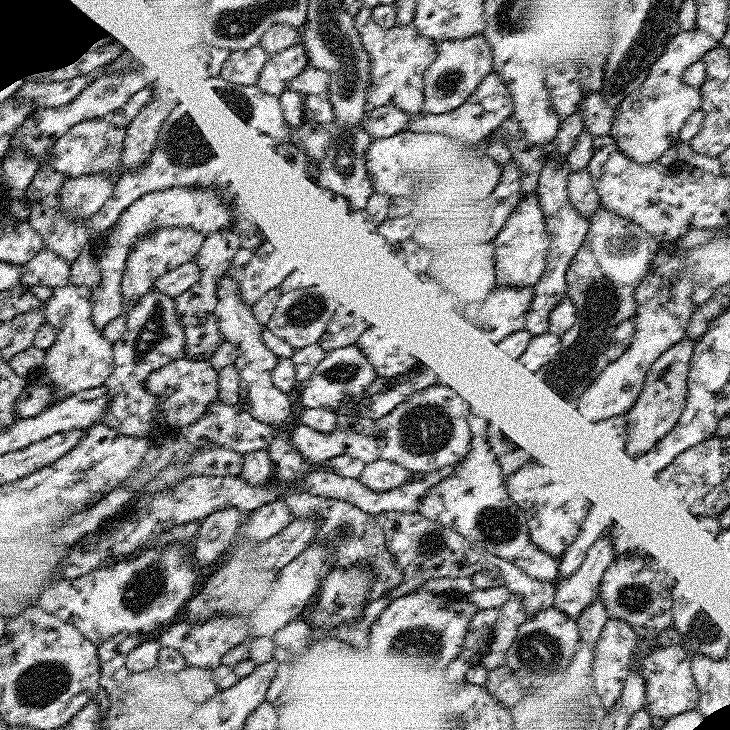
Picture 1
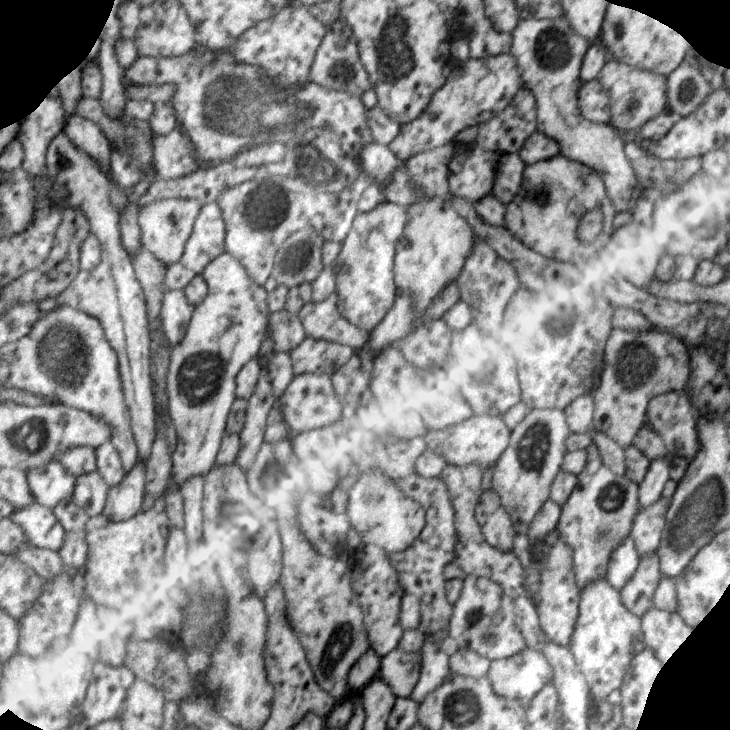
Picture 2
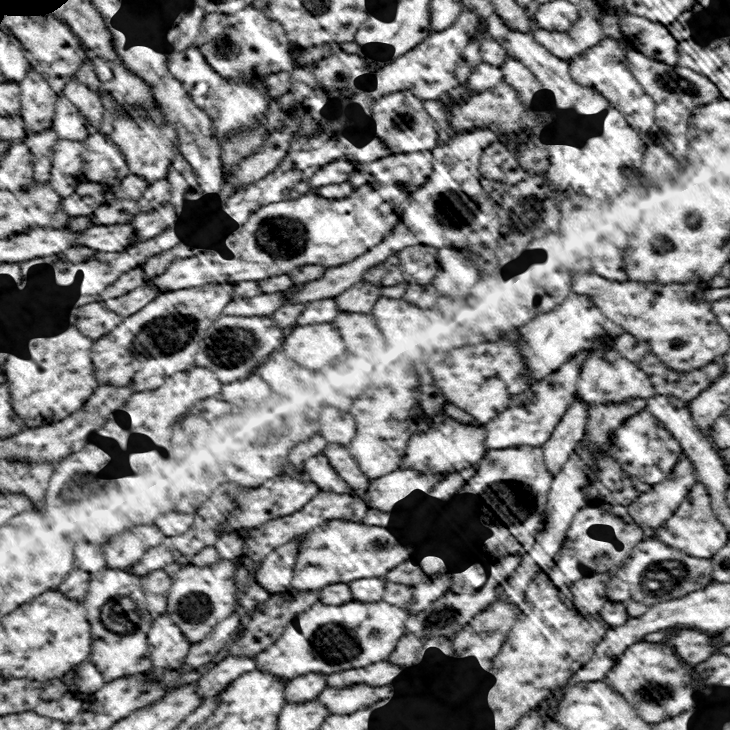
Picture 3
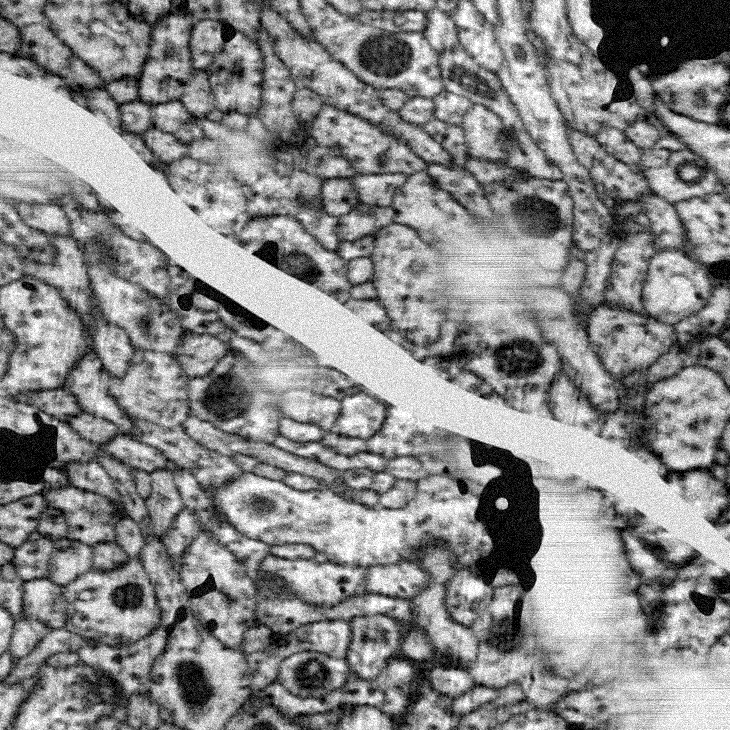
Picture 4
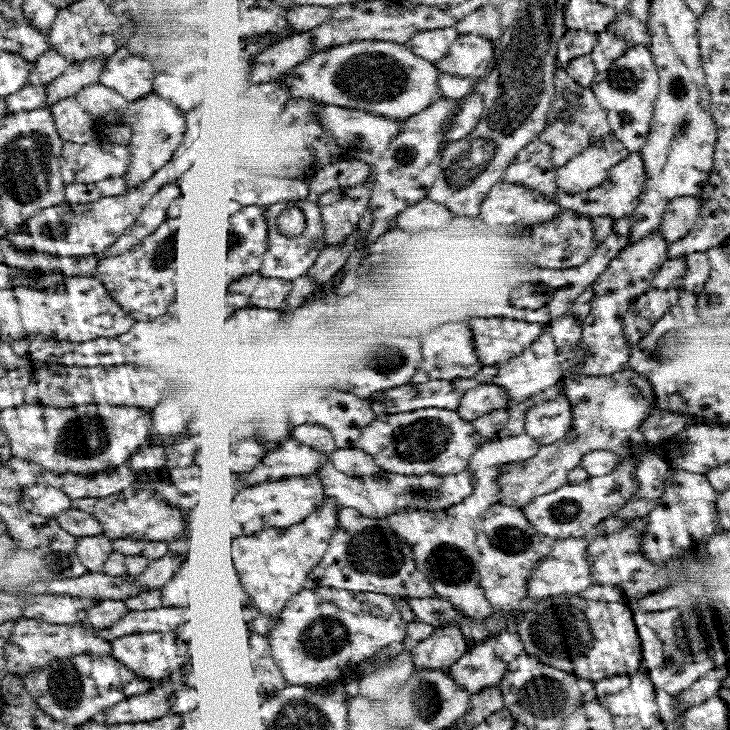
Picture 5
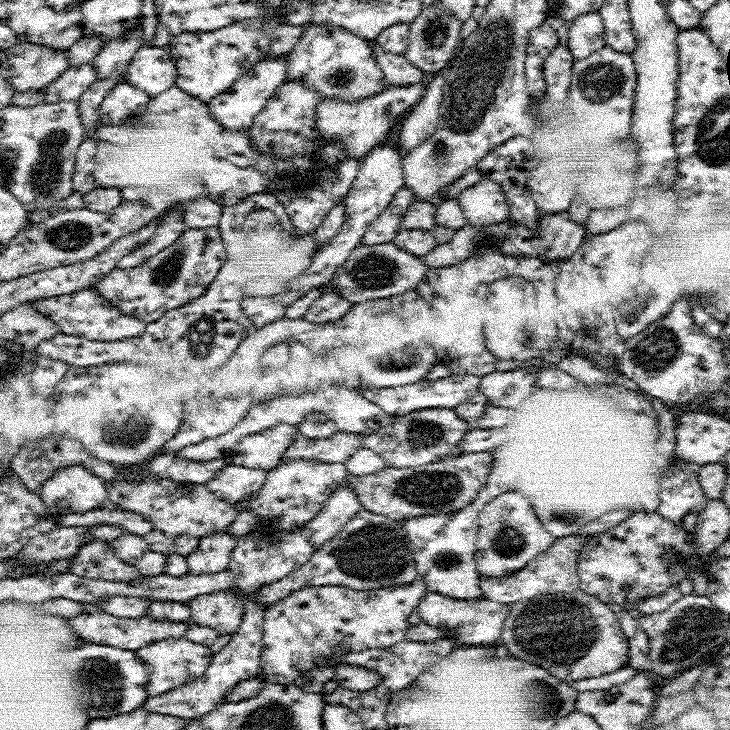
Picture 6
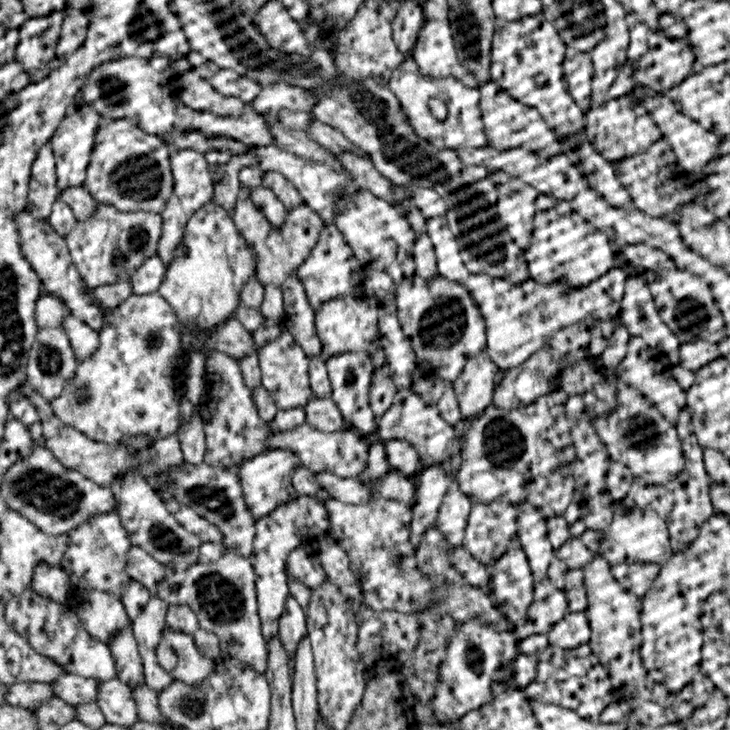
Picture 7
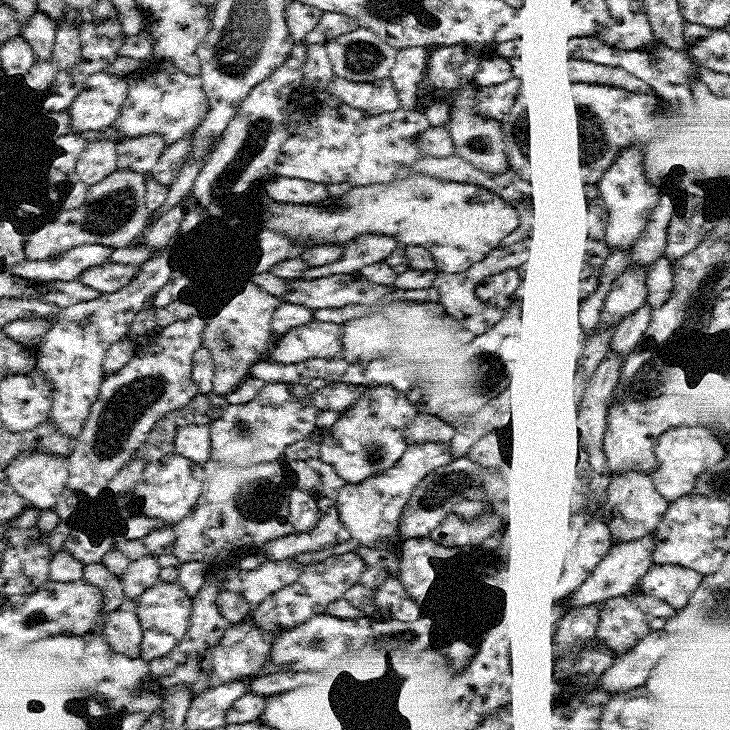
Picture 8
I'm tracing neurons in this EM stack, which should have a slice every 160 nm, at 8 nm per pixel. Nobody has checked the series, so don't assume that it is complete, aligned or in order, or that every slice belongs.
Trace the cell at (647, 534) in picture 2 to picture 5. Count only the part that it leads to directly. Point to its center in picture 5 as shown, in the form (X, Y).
(309, 725)

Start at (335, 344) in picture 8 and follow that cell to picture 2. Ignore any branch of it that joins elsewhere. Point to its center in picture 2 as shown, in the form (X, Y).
(308, 401)

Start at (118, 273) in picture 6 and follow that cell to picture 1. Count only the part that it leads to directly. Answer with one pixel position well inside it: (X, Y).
(156, 336)

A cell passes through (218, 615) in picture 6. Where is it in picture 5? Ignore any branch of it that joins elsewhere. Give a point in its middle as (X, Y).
(184, 591)

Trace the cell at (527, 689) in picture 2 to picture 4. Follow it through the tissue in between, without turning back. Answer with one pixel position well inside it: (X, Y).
(208, 36)

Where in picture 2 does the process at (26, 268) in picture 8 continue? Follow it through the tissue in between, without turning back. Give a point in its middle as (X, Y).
(66, 357)

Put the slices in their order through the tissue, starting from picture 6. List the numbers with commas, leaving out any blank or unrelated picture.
6, 5, 1, 7, 8, 4, 3, 2

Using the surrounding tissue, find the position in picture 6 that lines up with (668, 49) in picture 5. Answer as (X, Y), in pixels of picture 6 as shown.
(639, 50)

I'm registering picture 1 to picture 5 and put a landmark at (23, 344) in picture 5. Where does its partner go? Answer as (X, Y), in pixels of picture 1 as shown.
(50, 521)

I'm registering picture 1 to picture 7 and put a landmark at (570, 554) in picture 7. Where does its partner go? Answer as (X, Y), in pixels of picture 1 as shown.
(259, 656)

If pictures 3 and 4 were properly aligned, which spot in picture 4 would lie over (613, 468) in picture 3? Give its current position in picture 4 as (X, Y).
(634, 267)

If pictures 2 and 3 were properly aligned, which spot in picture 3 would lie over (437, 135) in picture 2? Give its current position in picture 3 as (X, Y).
(616, 311)

